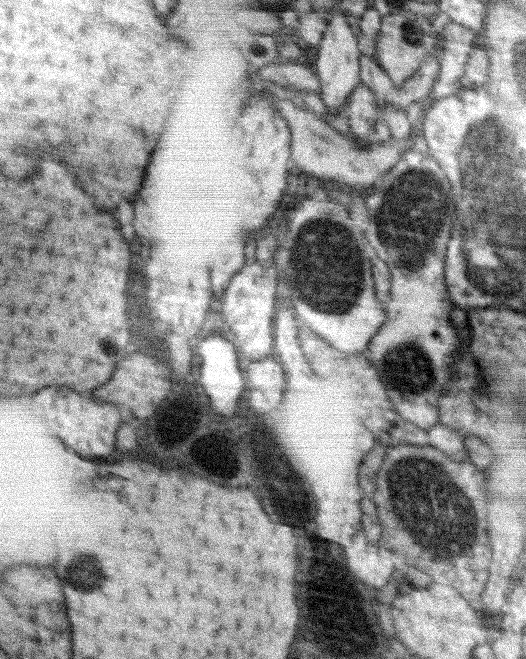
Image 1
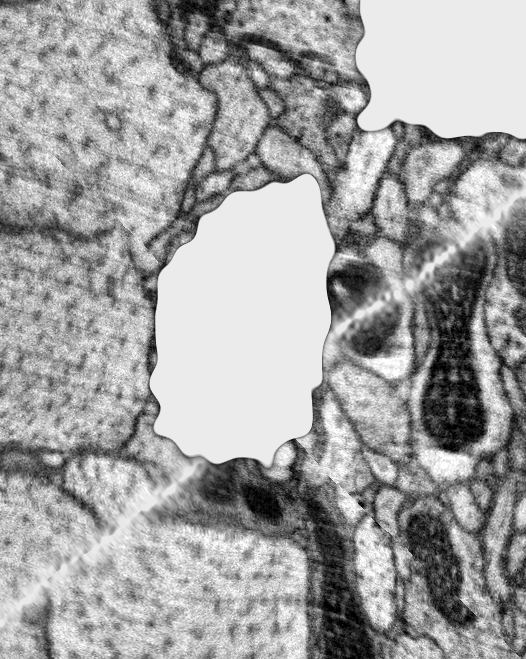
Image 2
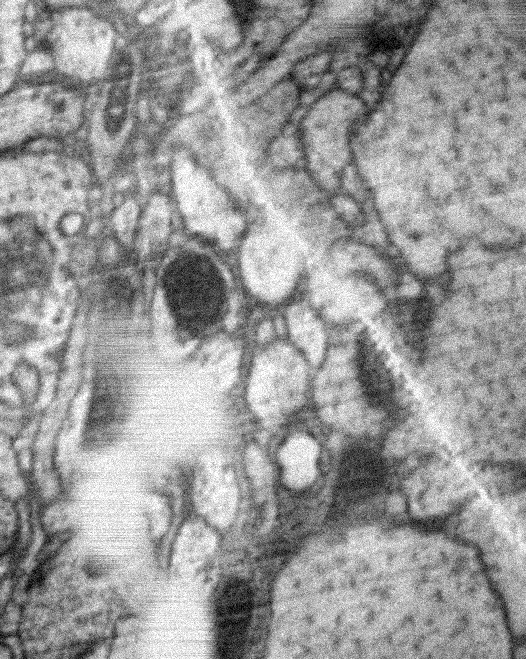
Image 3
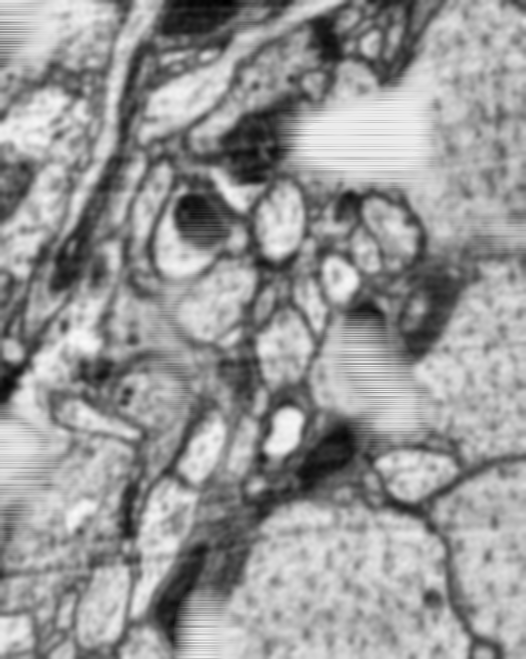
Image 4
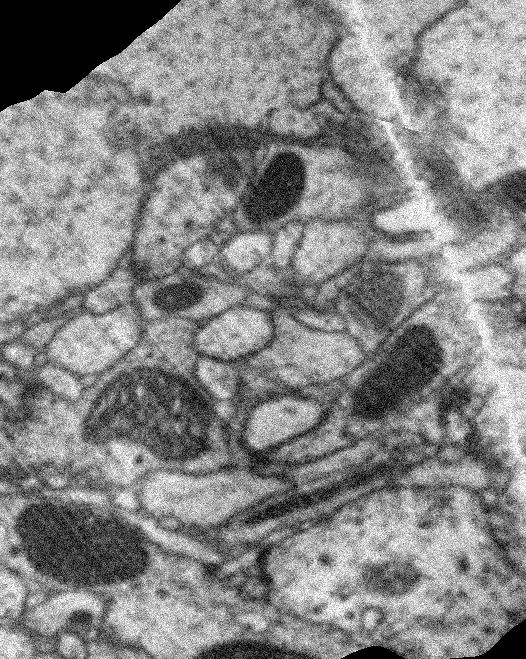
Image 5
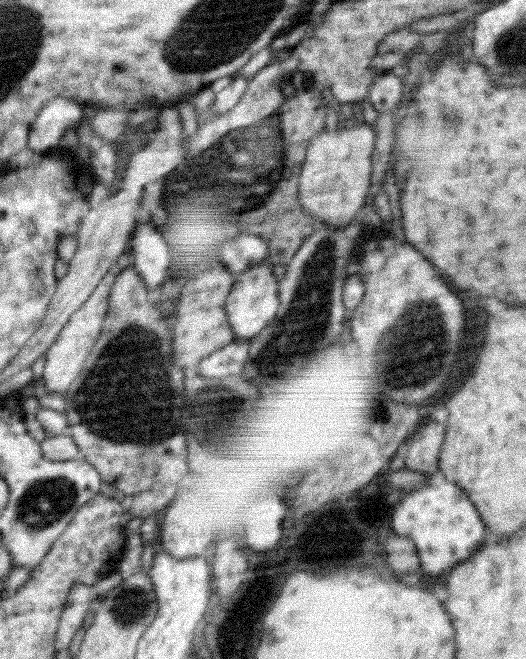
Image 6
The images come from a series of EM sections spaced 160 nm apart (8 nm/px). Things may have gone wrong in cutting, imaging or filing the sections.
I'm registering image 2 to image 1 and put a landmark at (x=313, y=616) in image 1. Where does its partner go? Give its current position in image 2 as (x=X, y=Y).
(x=329, y=636)

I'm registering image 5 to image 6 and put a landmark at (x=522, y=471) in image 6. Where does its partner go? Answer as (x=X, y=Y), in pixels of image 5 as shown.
(x=289, y=13)

